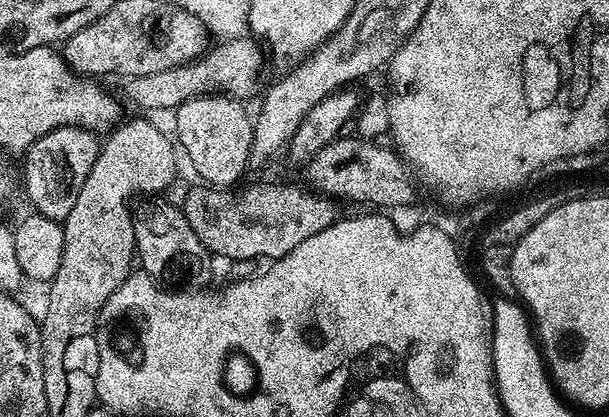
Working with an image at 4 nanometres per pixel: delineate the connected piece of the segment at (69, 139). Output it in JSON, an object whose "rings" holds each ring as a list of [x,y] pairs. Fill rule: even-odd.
{"rings":[[[59,127],[31,144],[23,156],[23,182],[28,198],[35,204],[34,211],[58,222],[68,217],[99,157],[100,147],[98,137],[90,129],[81,127]]]}

